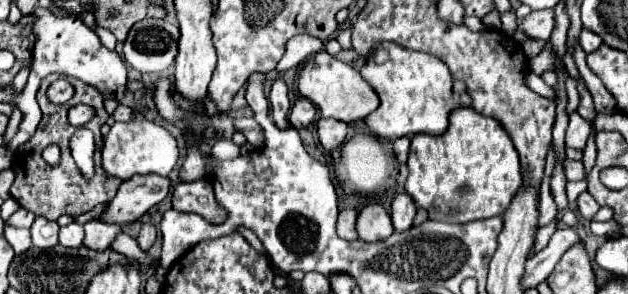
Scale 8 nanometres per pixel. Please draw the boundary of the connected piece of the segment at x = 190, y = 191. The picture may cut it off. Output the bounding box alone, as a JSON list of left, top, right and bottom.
[173,180,227,224]

